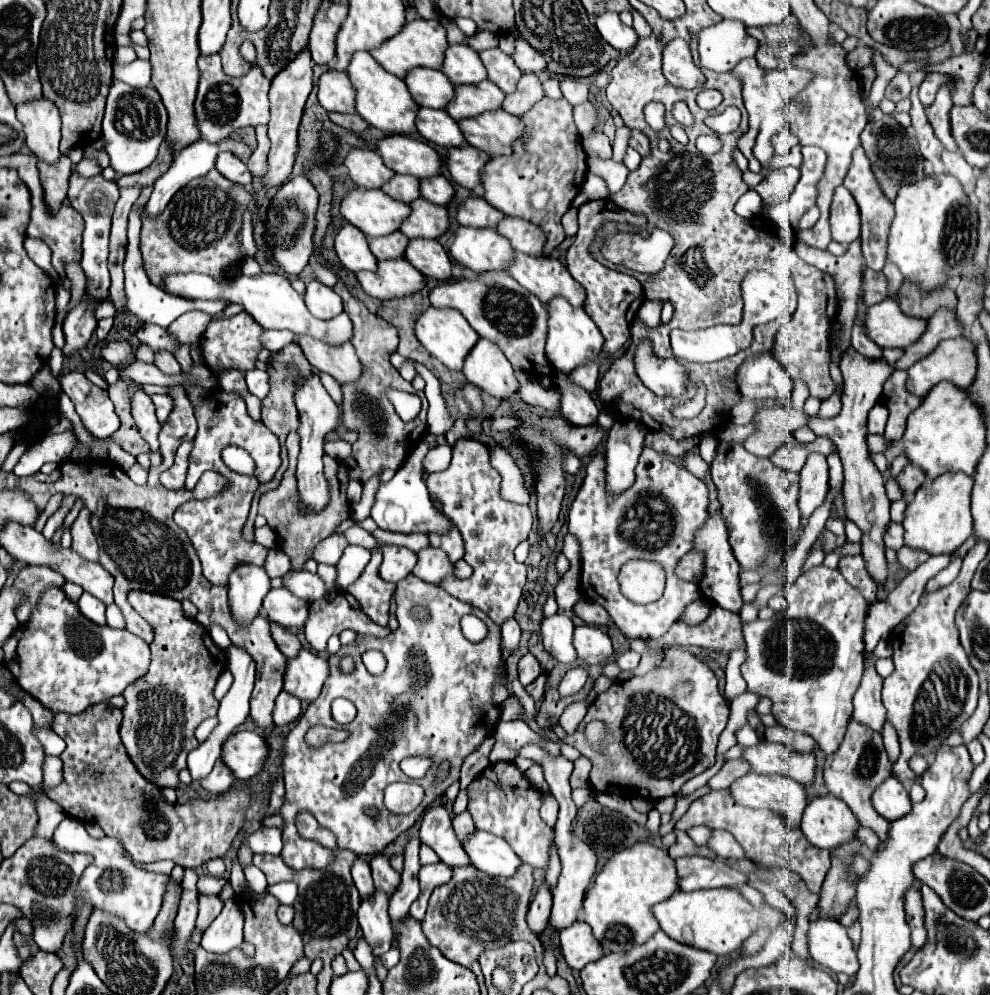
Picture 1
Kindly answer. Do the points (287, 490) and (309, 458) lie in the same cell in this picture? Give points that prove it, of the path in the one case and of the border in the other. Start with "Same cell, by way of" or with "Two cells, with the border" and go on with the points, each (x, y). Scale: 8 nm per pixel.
Two cells, with the border (298, 431), (298, 434), (301, 438), (301, 451), (298, 454), (296, 477), (300, 511), (303, 511), (305, 514), (312, 515), (321, 512)

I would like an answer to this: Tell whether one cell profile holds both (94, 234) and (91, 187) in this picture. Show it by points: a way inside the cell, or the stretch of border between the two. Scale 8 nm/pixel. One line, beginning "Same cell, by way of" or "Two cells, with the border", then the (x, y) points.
Same cell, by way of (91, 211)

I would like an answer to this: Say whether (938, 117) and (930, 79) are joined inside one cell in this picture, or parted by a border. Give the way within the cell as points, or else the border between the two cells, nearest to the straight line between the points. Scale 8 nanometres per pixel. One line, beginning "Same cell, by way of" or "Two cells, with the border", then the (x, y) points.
Two cells, with the border (925, 107), (929, 107), (931, 106), (931, 104), (933, 104), (936, 98), (936, 93), (940, 88), (940, 85), (949, 82)

